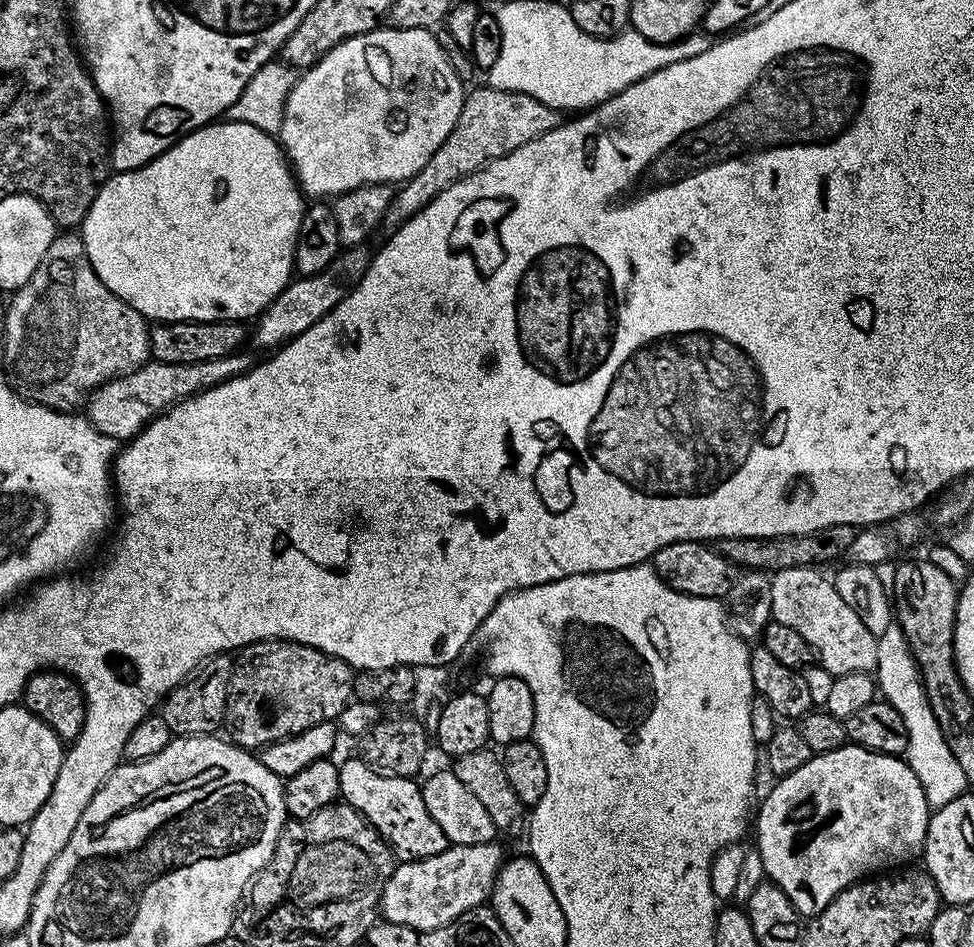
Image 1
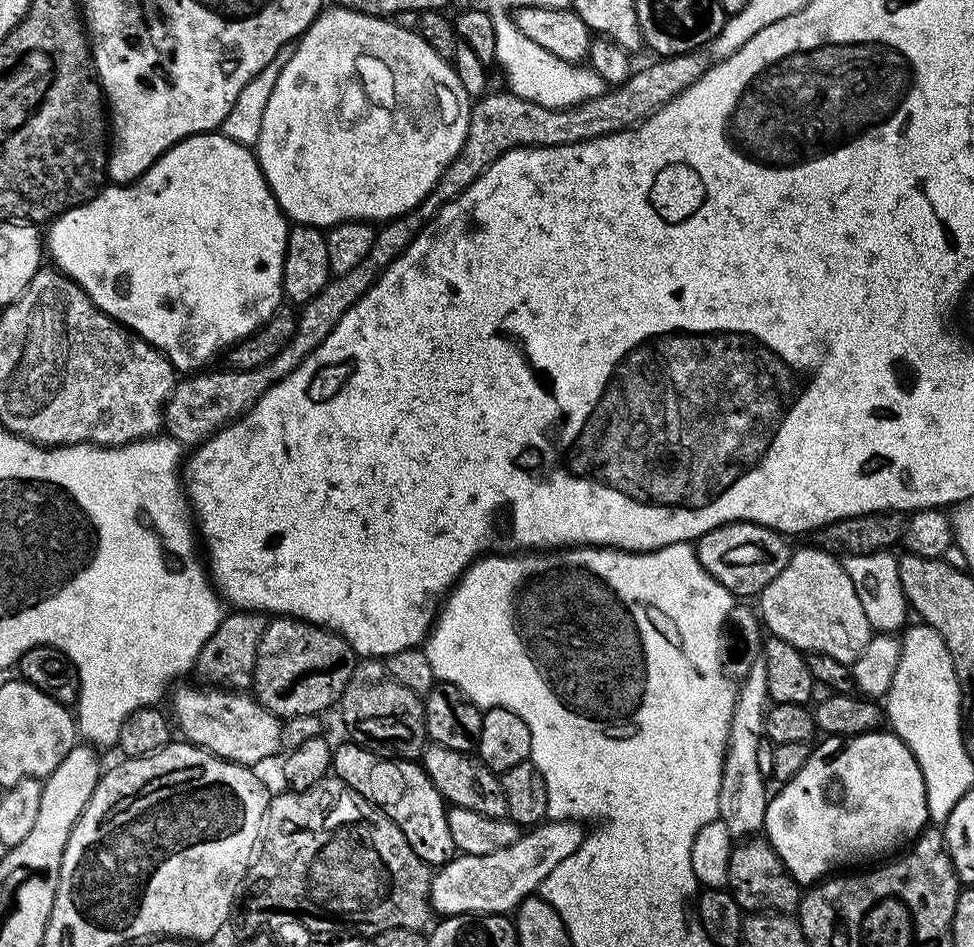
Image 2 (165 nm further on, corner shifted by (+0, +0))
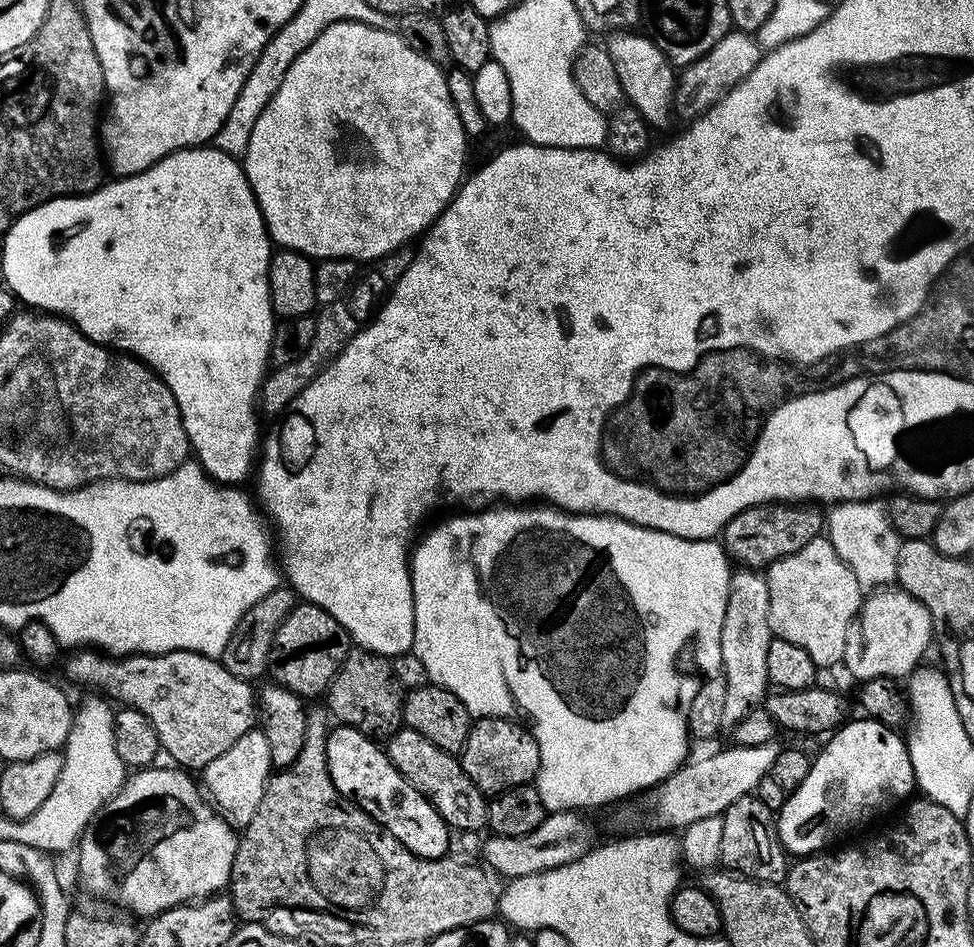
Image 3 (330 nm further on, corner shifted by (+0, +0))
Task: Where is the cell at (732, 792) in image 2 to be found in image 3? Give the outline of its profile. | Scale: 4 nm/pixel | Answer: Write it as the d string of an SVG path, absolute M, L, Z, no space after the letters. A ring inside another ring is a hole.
M737 567L730 578L726 602L726 618L722 618L720 668L726 682L726 706L722 713L725 726L734 726L752 708L769 695L770 685L766 674L766 653L773 639L770 626L770 586L763 571Z

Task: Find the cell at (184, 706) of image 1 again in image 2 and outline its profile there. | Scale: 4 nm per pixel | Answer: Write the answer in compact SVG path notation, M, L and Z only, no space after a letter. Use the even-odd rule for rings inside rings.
M232 610L225 615L218 630L202 646L196 659L195 675L200 675L205 685L222 688L234 692L244 692L251 689L254 678L254 666L258 658L258 646L262 634L266 634L270 620L262 612L246 612Z

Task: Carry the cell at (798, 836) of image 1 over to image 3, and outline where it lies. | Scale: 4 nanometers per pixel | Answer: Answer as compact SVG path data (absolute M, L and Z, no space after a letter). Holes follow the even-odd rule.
M849 719L827 737L828 745L820 753L815 753L810 774L806 774L802 786L785 795L784 805L776 816L776 829L785 853L796 858L817 855L835 845L835 840L843 832L858 827L860 820L868 820L894 807L899 800L907 801L913 795L911 792L916 788L916 775L905 737L897 729L887 728L880 720L859 719Z

